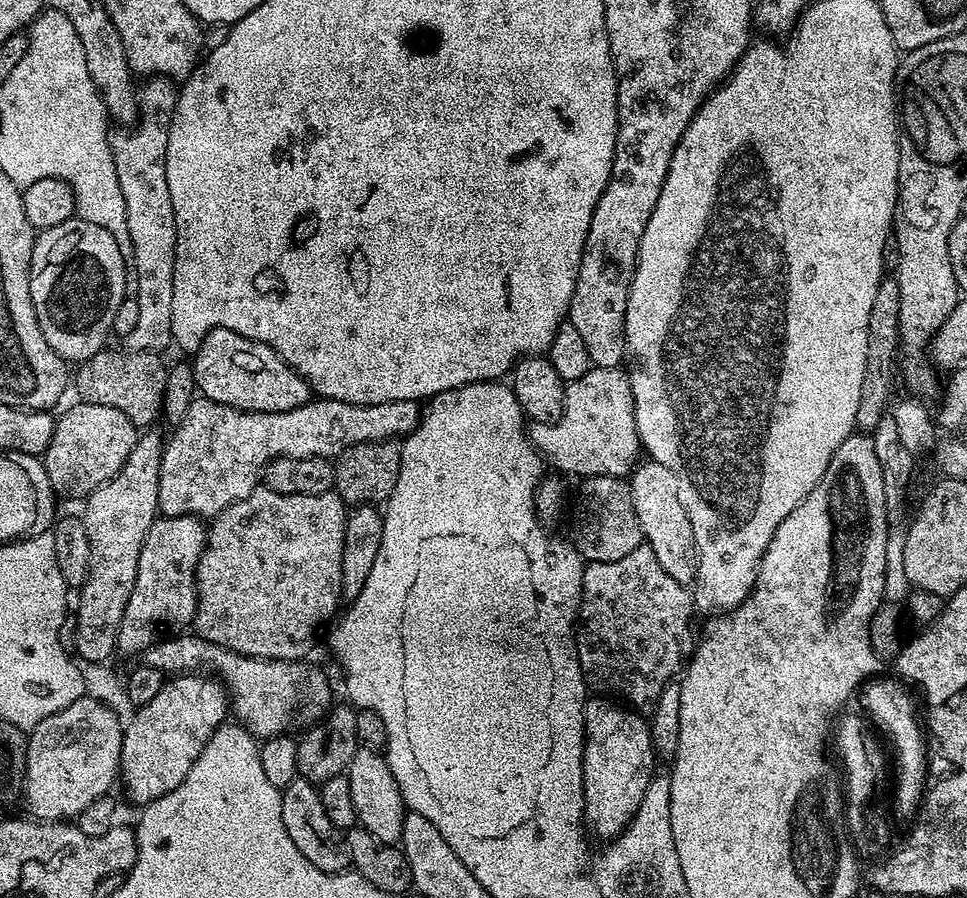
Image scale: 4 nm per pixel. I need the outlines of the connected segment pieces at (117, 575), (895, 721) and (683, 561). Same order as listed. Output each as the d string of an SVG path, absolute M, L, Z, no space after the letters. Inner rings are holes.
M145 431L137 439L134 450L130 450L130 458L126 458L119 474L110 478L110 482L98 486L98 490L91 492L82 504L86 538L90 538L90 570L86 582L78 590L80 605L76 608L74 652L76 648L75 655L90 662L111 661L111 656L116 652L118 626L122 626L122 614L126 614L126 602L130 602L130 590L134 590L134 578L138 578L138 554L142 554L142 542L158 518L158 478L165 441L152 431Z
M890 678L880 679L873 679L863 687L861 691L861 694L863 693L862 704L866 708L867 711L865 710L865 713L869 716L873 725L877 729L880 727L886 732L894 748L896 760L894 762L894 796L892 792L892 801L890 804L891 813L895 819L897 817L900 820L911 821L919 811L919 803L923 799L924 782L927 780L928 752L926 749L926 738L921 723L919 726L916 720L914 704L909 692L904 688L906 686L899 679L896 679L897 681Z
M645 459L637 463L631 473L630 485L634 514L637 515L647 547L654 550L654 558L658 558L662 570L666 570L674 582L691 585L696 578L696 543L692 537L692 523L680 501L674 470L666 470L666 466L657 460Z

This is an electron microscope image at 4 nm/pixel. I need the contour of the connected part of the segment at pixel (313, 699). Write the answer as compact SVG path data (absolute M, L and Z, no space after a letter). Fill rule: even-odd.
M184 634L165 635L149 646L142 653L143 663L165 674L211 674L218 678L226 689L231 715L257 738L283 736L299 720L319 721L333 703L327 678L318 669L307 668L307 663L247 656L195 634L180 635Z

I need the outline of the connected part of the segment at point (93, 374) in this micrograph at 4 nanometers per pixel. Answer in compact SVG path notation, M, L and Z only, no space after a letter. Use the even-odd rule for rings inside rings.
M105 350L94 354L79 365L74 372L74 388L85 404L98 406L114 406L114 410L122 410L126 418L138 430L147 429L156 418L161 417L163 392L166 390L168 368L163 364L158 352L111 352Z

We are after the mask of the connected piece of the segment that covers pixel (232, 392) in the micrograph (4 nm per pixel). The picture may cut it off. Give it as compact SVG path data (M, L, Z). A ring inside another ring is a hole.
M215 328L206 334L190 363L195 391L205 400L213 400L243 412L285 412L313 399L308 382L298 376L270 346L242 338L234 330Z

